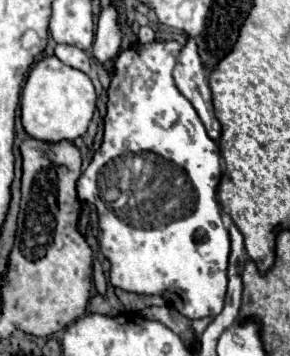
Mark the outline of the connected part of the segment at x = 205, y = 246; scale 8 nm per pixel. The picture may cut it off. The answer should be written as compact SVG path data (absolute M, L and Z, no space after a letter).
M152 41L146 45L138 43L136 47L130 47L122 53L118 53L118 57L114 59L114 73L112 73L110 87L108 87L108 103L106 103L108 111L104 117L102 145L94 153L88 169L80 175L76 191L78 191L80 201L92 203L98 211L98 227L102 231L100 249L112 265L110 283L118 289L140 293L140 295L160 295L168 303L168 307L174 307L176 311L180 311L182 315L186 315L190 319L200 319L200 317L216 317L224 307L224 295L226 295L226 285L228 285L226 269L228 269L228 255L230 255L230 237L228 237L226 227L222 225L220 205L216 201L216 187L220 183L220 173L222 173L218 143L214 143L206 135L206 129L204 129L202 121L198 119L194 107L176 89L174 79L172 79L172 71L174 71L174 65L178 63L180 51L182 51L182 45L178 41Z

